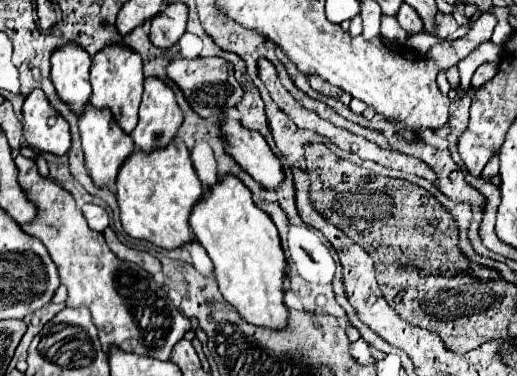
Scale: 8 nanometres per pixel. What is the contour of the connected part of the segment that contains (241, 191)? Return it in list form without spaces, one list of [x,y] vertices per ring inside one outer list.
[[[226,174],[214,186],[206,188],[202,198],[194,204],[190,212],[190,228],[214,264],[222,296],[236,306],[242,318],[264,328],[286,326],[288,312],[282,300],[286,260],[280,236],[272,218],[254,204],[250,188],[234,174]]]

